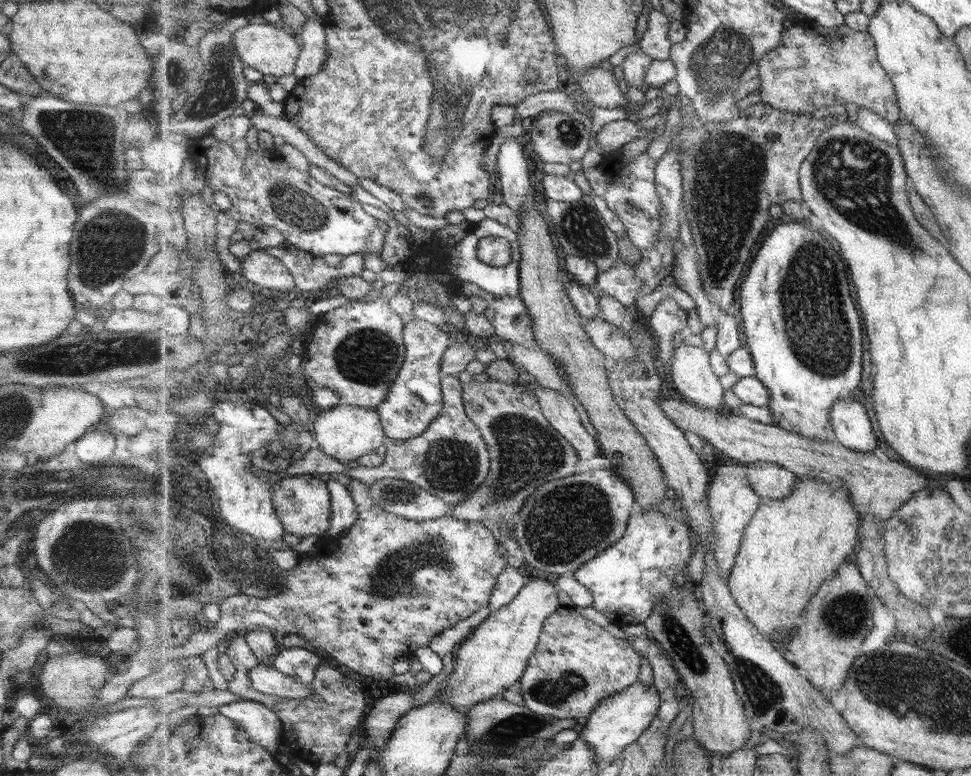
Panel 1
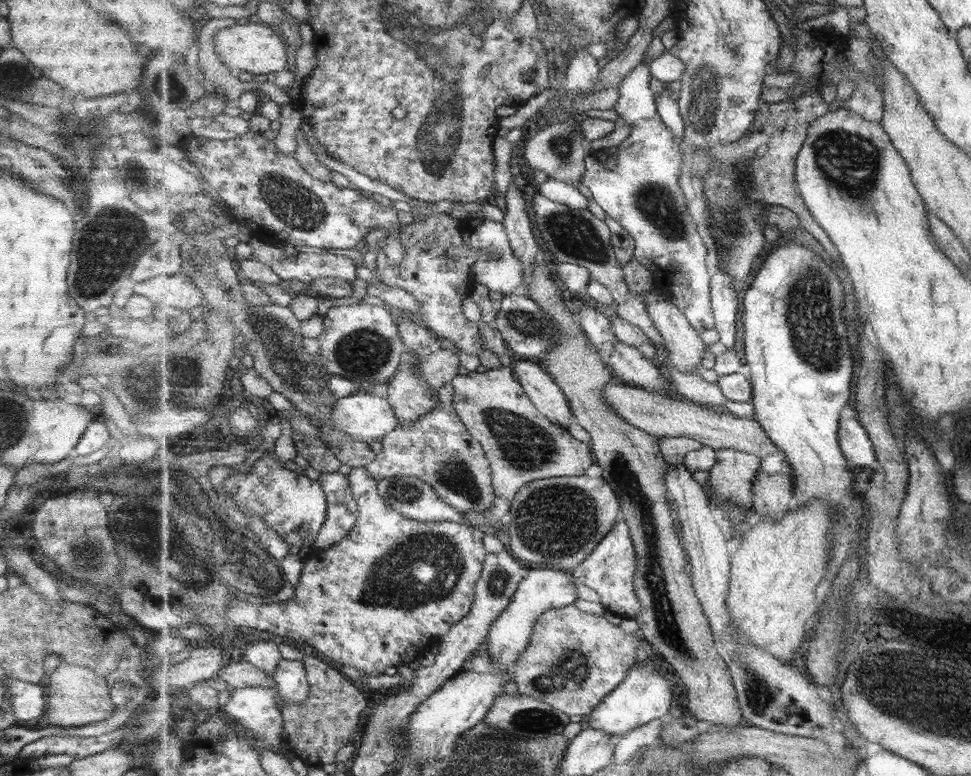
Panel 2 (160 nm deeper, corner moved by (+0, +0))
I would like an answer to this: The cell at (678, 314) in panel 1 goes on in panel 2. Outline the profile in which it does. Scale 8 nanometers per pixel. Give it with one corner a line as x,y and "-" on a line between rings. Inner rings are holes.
641,63
622,80
618,88
620,100
614,110
633,129
620,145
606,148
601,156
595,152
587,158
587,174
582,184
589,188
604,212
617,219
636,240
637,262
656,274
657,284
670,292
668,296
690,323
703,332
716,328
710,287
712,275
705,260
709,254
699,226
687,210
687,200
679,184
685,158
683,145
678,145
676,134
660,118
656,94
649,88
651,77
649,64

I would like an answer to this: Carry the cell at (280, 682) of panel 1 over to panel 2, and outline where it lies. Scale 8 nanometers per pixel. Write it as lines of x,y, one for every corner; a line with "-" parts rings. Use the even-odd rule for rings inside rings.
247,660
227,663
217,672
217,678
237,689
276,686
273,676
268,676
264,670
257,668

